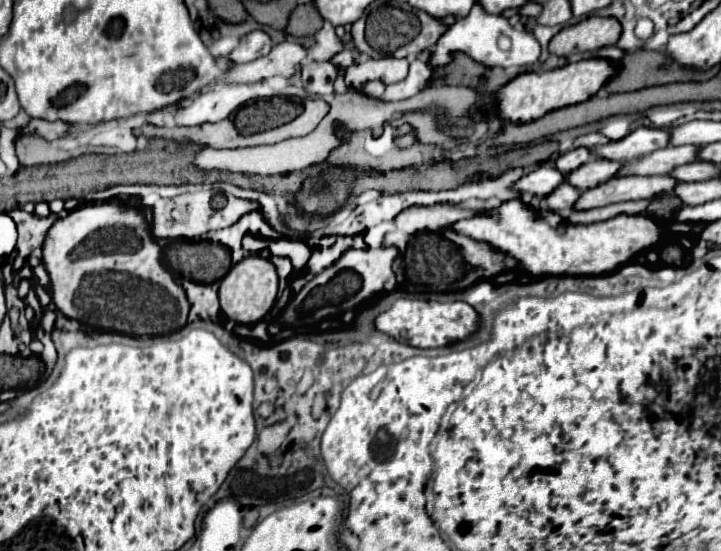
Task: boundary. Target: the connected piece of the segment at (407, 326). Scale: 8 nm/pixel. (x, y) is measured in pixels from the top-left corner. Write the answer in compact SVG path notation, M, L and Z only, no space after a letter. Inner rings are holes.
M399 299L389 311L377 317L375 325L379 331L397 341L407 341L413 347L449 347L449 343L463 341L477 333L479 313L465 301L439 303L429 299Z

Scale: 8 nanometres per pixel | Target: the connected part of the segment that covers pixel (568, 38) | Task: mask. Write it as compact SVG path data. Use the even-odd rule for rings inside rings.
M587 17L585 21L565 27L559 31L551 43L549 51L557 57L569 57L573 53L599 51L611 47L621 37L621 23L613 17Z

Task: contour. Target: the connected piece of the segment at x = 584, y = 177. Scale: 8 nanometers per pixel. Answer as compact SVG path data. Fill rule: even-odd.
M593 159L593 161L587 161L585 165L581 165L579 169L567 173L565 181L569 185L575 185L575 189L585 191L585 189L591 189L595 185L609 181L617 173L617 169L619 169L619 163L615 163L615 161Z

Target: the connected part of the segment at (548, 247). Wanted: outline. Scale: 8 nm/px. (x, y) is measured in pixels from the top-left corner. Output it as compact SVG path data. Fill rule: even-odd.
M519 199L505 201L487 215L463 219L453 229L515 257L533 275L605 275L623 267L635 253L657 245L663 235L663 227L647 215L617 215L601 223L571 225L561 215L533 211Z

